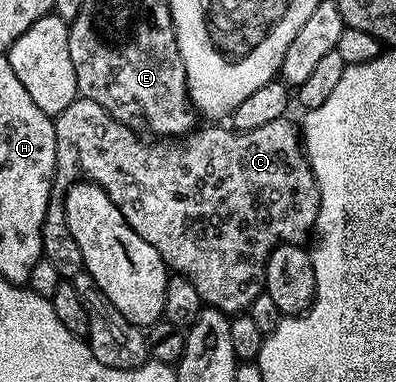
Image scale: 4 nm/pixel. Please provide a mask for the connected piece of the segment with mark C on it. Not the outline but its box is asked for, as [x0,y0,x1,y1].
[43,97,319,315]

